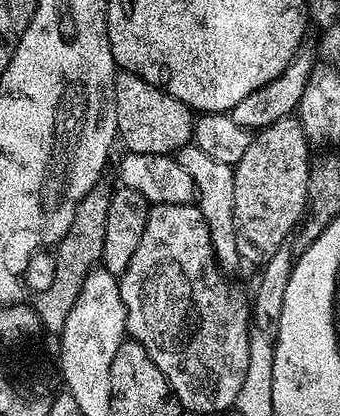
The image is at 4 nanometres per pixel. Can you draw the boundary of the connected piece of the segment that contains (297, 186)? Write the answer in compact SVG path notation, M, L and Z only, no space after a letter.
M298 117L282 118L252 137L245 156L241 156L233 168L233 224L237 232L237 252L244 263L268 262L291 238L303 209L309 206L307 181L313 165L310 152Z

